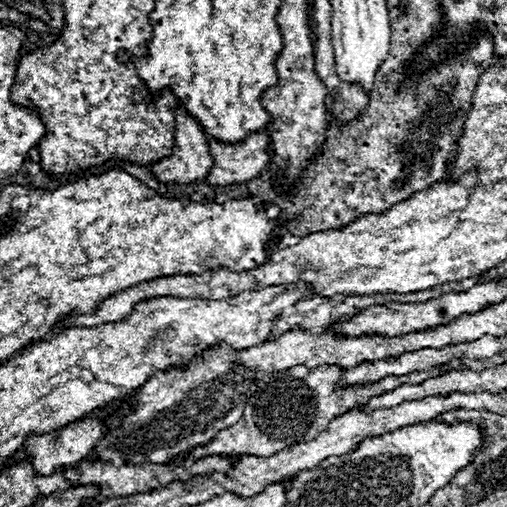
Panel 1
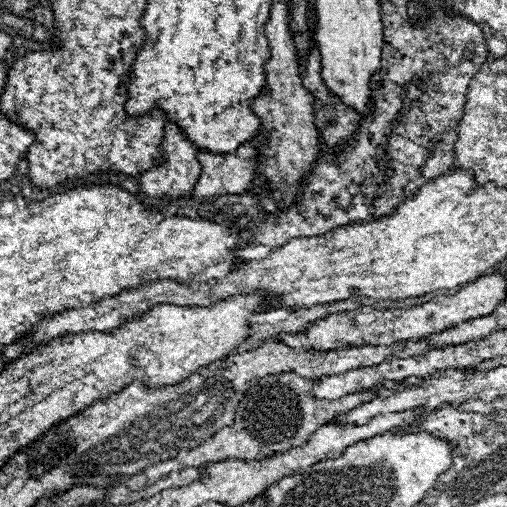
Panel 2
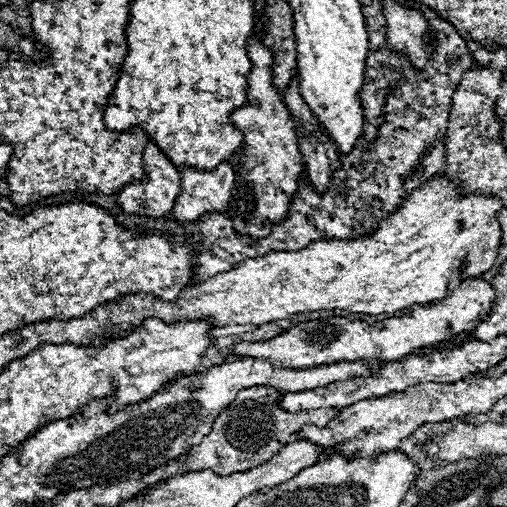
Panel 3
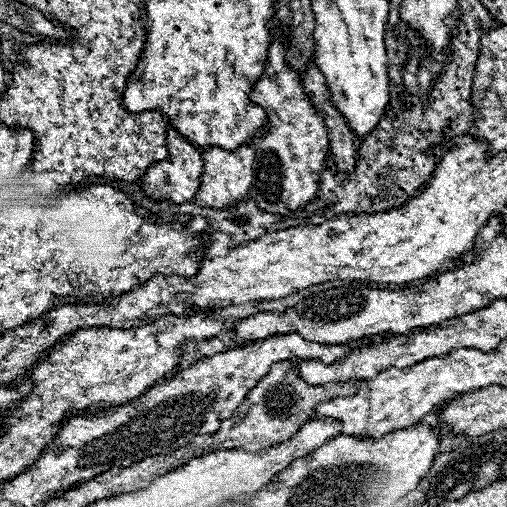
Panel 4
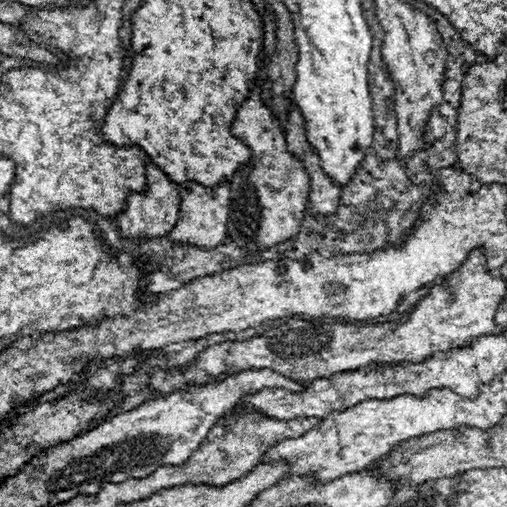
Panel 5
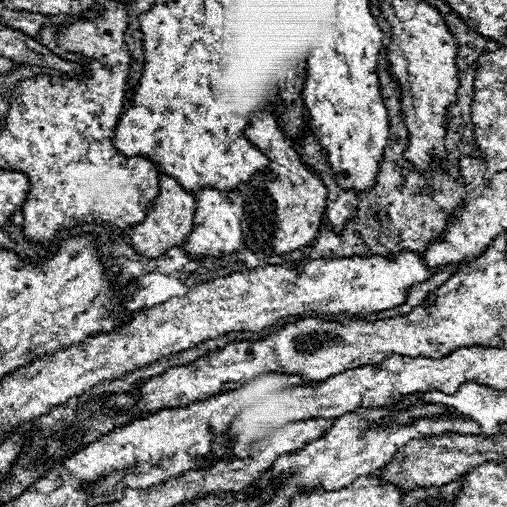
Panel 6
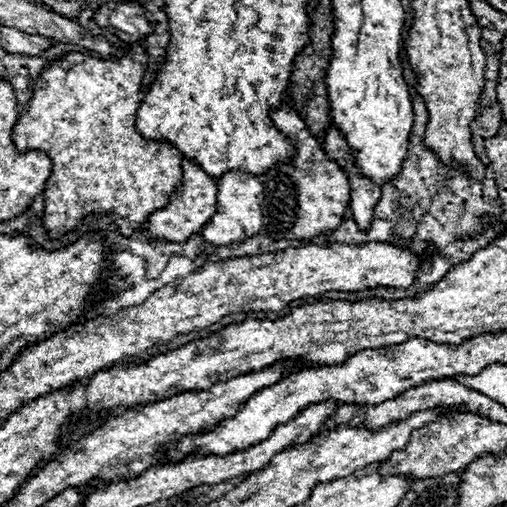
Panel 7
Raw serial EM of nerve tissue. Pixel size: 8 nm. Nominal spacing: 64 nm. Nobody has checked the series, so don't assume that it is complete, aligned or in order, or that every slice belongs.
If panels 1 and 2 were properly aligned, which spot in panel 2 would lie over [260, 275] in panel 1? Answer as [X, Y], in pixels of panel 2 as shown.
[248, 280]

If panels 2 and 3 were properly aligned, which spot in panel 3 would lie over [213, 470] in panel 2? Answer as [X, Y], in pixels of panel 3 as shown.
[191, 481]

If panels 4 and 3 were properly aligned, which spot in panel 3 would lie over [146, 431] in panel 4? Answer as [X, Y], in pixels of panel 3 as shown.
[113, 453]

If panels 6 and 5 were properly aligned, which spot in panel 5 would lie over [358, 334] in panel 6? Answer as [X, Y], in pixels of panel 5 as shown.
[339, 337]

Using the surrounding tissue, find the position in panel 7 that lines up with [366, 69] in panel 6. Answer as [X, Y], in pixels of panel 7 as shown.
[390, 50]

